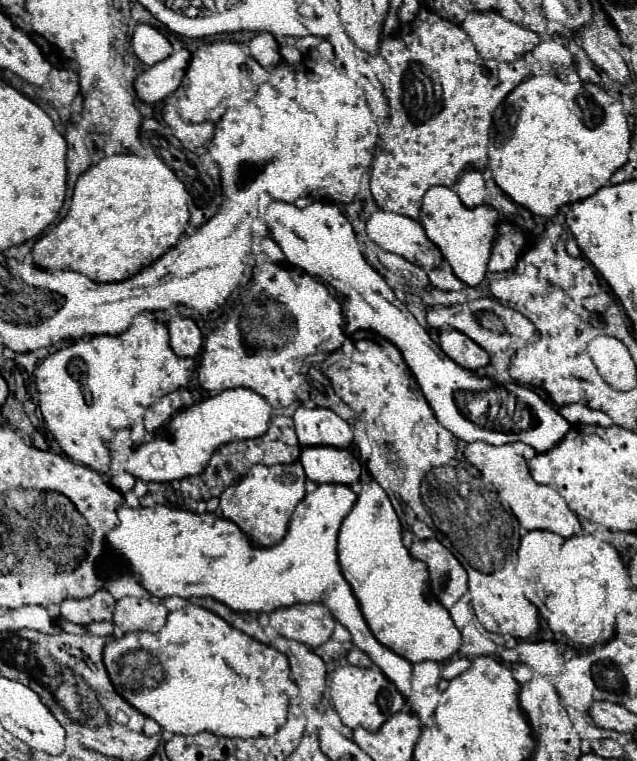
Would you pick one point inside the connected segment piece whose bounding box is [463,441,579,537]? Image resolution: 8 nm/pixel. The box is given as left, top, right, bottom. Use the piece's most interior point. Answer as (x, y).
(537, 506)

